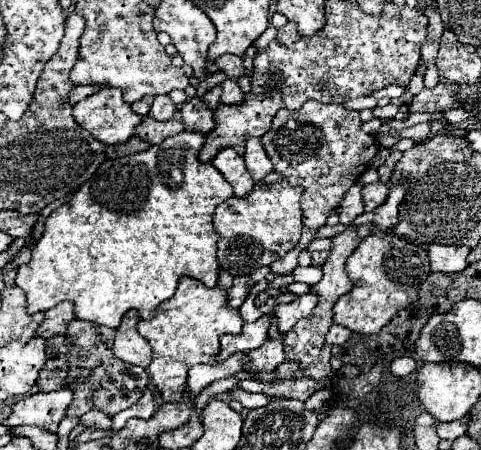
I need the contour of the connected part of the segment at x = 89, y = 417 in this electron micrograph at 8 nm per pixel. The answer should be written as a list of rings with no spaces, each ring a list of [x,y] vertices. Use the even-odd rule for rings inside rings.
[[[90,410],[80,418],[80,424],[88,426],[88,428],[112,428],[112,420],[106,412],[102,410]]]

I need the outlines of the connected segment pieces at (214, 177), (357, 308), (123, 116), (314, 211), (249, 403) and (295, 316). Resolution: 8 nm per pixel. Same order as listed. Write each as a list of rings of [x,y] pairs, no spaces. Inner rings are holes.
[[[184,130],[144,152],[104,160],[70,202],[62,204],[46,218],[44,234],[32,248],[30,262],[16,268],[16,286],[22,288],[28,298],[26,310],[36,314],[70,300],[74,302],[76,318],[118,328],[120,318],[130,308],[138,310],[142,320],[150,320],[154,310],[174,296],[180,276],[196,278],[208,288],[216,286],[220,268],[216,262],[218,234],[214,232],[212,216],[216,206],[234,192],[212,164],[198,160],[202,144],[204,134]],[[204,176],[210,176],[208,192],[202,190]]]
[[[370,234],[346,260],[346,274],[352,278],[354,286],[334,304],[334,322],[352,332],[376,334],[418,298],[418,288],[430,274],[428,252],[422,246],[392,234]]]
[[[102,88],[100,92],[80,100],[74,104],[72,116],[104,144],[126,142],[142,120],[142,116],[134,114],[130,104],[124,102],[124,92],[120,88]]]
[[[308,100],[300,110],[280,110],[272,128],[262,136],[262,144],[274,164],[274,170],[286,176],[292,186],[302,186],[302,220],[314,230],[326,226],[332,210],[342,202],[346,190],[356,184],[358,176],[366,172],[378,146],[372,134],[360,130],[360,114],[342,104],[322,104]]]
[[[234,388],[234,390],[230,392],[230,396],[232,396],[232,400],[238,400],[238,402],[240,402],[244,408],[248,408],[248,410],[260,408],[260,406],[268,404],[268,398],[266,398],[264,394],[248,394],[248,392],[238,390],[238,388]]]
[[[306,292],[306,294],[300,296],[296,302],[278,304],[278,306],[274,308],[274,314],[276,314],[276,318],[278,318],[278,332],[280,332],[280,334],[288,334],[300,318],[306,318],[306,316],[312,312],[312,308],[316,306],[316,302],[318,302],[316,294]]]

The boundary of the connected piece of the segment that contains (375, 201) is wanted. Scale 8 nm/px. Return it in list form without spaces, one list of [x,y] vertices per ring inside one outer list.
[[[374,182],[362,188],[362,200],[364,200],[364,210],[372,212],[374,208],[378,208],[378,204],[382,204],[388,196],[388,186],[382,182]]]

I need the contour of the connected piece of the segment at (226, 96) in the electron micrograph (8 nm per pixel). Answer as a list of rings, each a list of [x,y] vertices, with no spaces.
[[[224,80],[220,102],[224,102],[224,104],[238,104],[240,100],[244,100],[244,92],[240,90],[238,82],[236,80]]]

